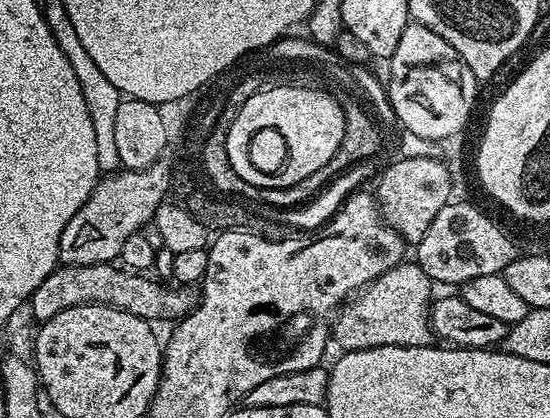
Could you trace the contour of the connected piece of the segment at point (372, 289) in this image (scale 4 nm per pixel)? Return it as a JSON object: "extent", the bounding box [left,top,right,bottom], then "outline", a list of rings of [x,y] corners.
{"extent":[332,262,436,352],"outline":[[[403,262],[398,264],[392,270],[388,270],[384,274],[380,274],[380,278],[376,278],[375,280],[371,280],[369,284],[366,285],[365,288],[361,289],[335,315],[332,321],[332,340],[333,343],[336,345],[339,344],[339,349],[348,351],[348,352],[355,352],[356,350],[368,350],[369,348],[375,348],[376,346],[416,346],[417,348],[429,348],[431,345],[435,343],[436,337],[434,335],[433,330],[430,329],[430,306],[432,303],[432,295],[430,296],[430,288],[432,288],[432,281],[428,278],[428,274],[424,274],[424,270],[417,264],[417,262]]]}

